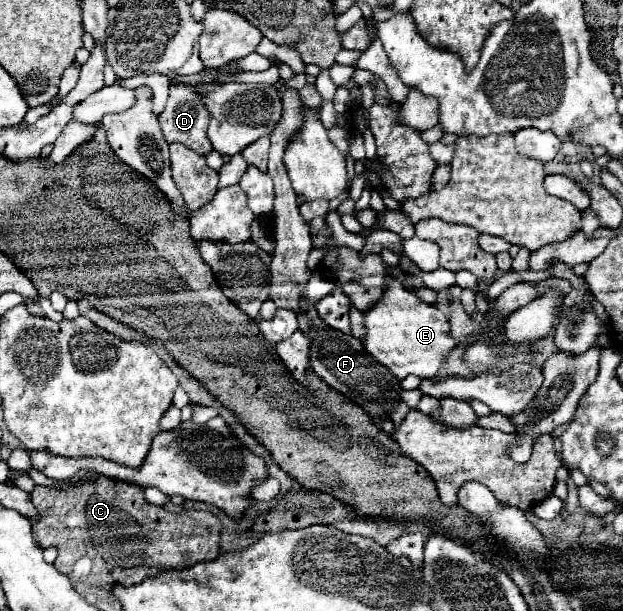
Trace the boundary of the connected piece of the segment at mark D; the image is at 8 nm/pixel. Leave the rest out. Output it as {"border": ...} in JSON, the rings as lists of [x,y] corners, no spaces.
{"border":[[[178,82],[178,84],[170,86],[170,96],[168,96],[166,108],[158,116],[158,120],[160,120],[162,132],[164,132],[164,138],[166,138],[168,144],[180,142],[180,144],[188,146],[190,150],[194,150],[196,154],[200,154],[200,156],[208,156],[214,150],[212,144],[210,144],[210,140],[208,140],[208,136],[206,136],[206,126],[210,122],[210,112],[204,106],[202,94],[194,88],[194,84]]]}

